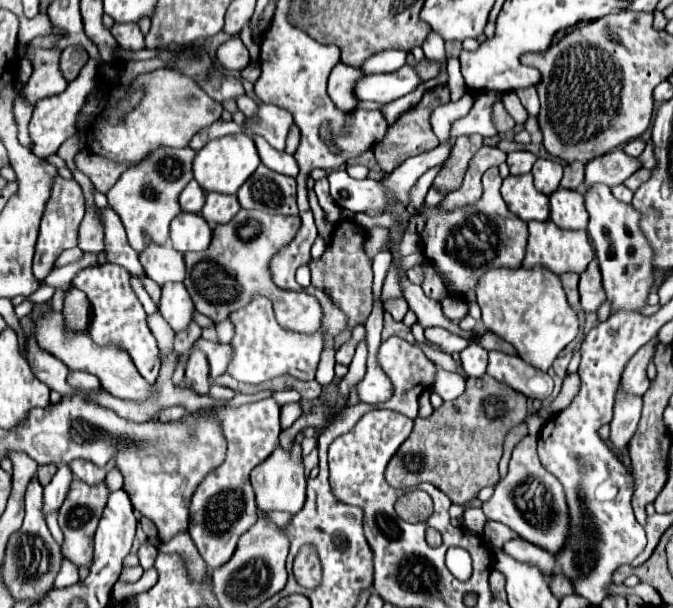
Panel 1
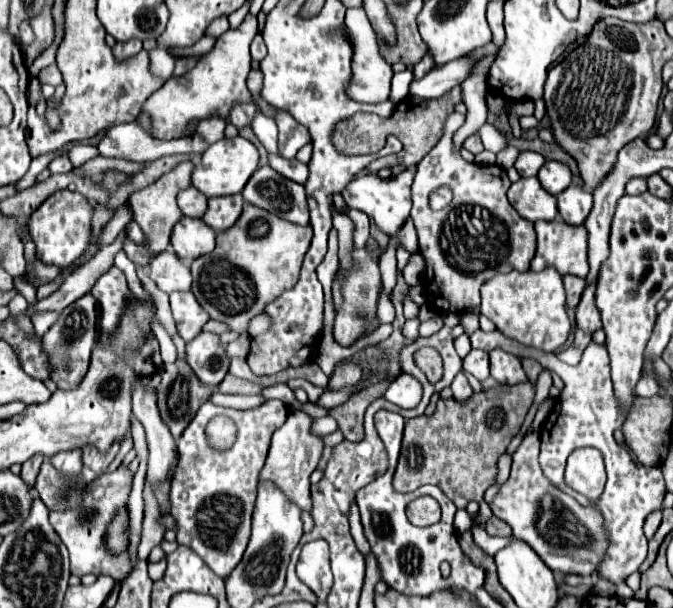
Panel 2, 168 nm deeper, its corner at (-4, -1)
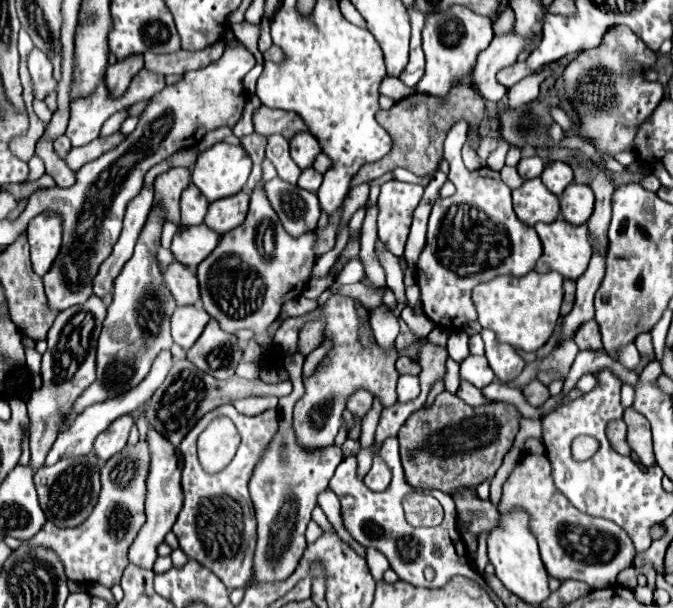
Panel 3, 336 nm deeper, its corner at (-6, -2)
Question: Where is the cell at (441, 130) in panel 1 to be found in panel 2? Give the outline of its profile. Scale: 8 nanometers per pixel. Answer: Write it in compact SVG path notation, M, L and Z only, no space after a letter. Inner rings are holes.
M452 112L448 114L444 122L444 134L440 142L420 160L416 166L416 178L412 184L412 220L418 230L418 242L420 242L420 252L426 260L426 270L432 270L432 280L438 282L440 296L446 300L442 304L442 310L460 314L468 306L480 306L480 286L492 278L498 272L510 272L510 270L528 270L530 260L534 258L536 250L536 232L534 224L526 222L518 216L518 212L510 206L506 198L506 190L510 188L510 180L506 176L506 170L500 166L480 166L480 164L468 164L460 154L454 152L452 146L452 134L464 124L464 114ZM440 186L450 186L452 188L452 202L444 206L442 210L432 210L428 200L434 190Z

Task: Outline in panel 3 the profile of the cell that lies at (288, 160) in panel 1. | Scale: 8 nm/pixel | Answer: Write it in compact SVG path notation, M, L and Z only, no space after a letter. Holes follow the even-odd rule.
M310 167L310 169L304 169L302 175L300 175L300 179L298 179L298 187L306 189L306 191L312 191L312 193L318 191L320 183L322 183L322 177L320 177L320 173L314 171L312 167Z

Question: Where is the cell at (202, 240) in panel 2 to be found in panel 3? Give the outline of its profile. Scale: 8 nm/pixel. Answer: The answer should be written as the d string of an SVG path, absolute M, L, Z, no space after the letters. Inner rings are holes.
M204 223L196 227L180 227L172 239L174 259L186 265L188 269L196 269L218 245L218 233L208 229Z

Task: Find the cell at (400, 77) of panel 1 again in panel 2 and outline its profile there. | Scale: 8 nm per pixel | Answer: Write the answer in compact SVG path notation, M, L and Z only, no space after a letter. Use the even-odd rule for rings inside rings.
M458 58L448 64L434 66L426 76L412 80L408 94L418 96L422 100L440 98L450 88L458 86L470 74L474 64L476 64L476 60L472 60L472 58Z

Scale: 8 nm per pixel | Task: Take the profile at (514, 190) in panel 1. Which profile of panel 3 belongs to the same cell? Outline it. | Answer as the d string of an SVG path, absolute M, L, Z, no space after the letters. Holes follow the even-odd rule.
M538 177L524 181L518 189L514 189L512 199L518 219L530 227L534 227L540 221L552 223L560 215L558 197L550 193Z

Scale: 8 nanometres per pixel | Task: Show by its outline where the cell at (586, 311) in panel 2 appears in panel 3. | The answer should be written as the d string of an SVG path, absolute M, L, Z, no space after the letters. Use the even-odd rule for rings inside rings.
M594 321L584 323L584 325L576 331L574 341L576 341L576 345L578 345L580 351L584 351L584 349L592 349L592 351L600 349L600 331L598 331L596 323L594 323Z

